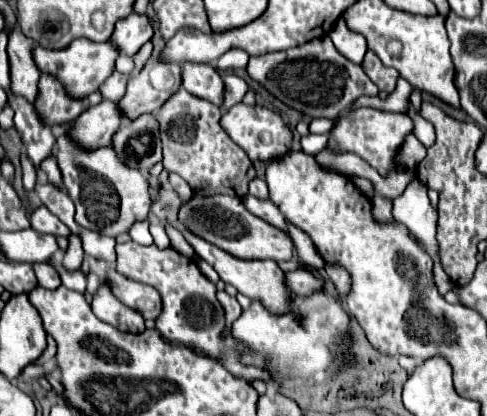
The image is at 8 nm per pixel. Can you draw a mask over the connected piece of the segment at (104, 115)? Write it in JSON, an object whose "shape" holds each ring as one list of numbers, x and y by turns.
{"shape":[[103,100,101,104,89,106,81,112,81,116,67,126,67,132,71,132,71,140,75,140,79,148,103,148,111,144,111,136,119,128,121,120,117,104]]}

